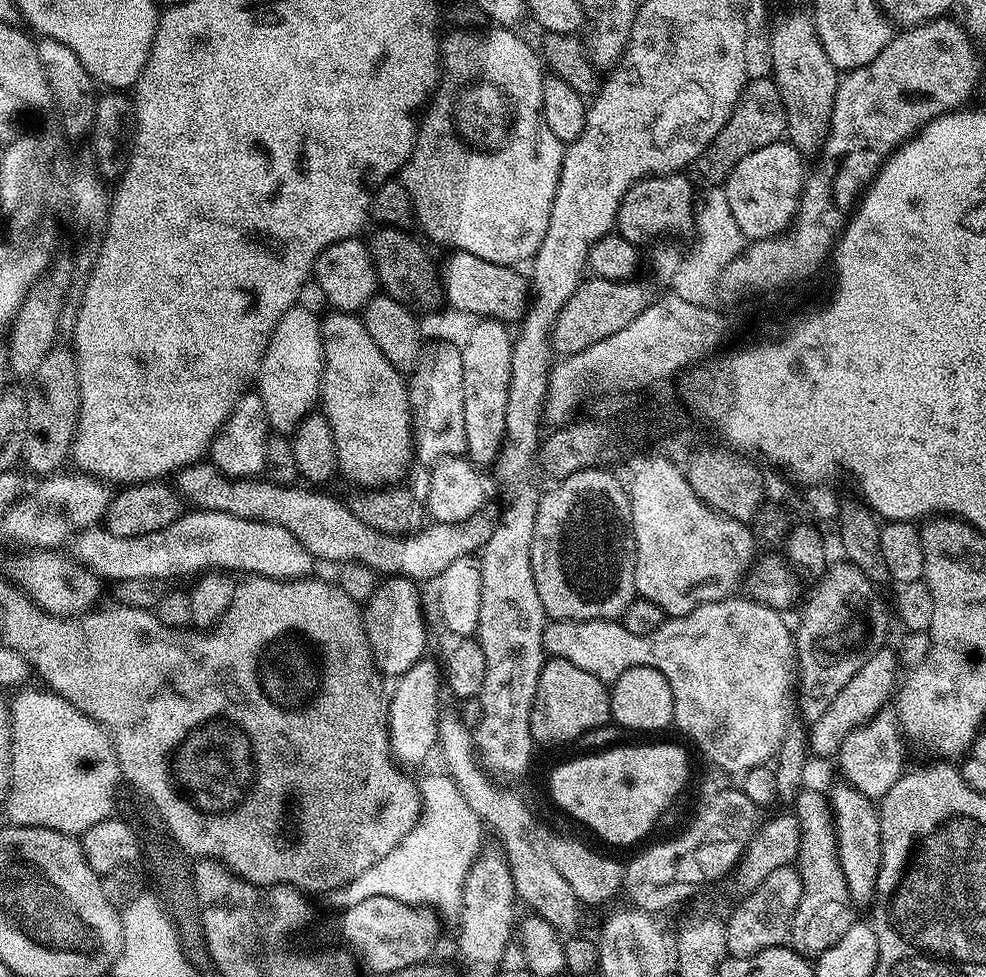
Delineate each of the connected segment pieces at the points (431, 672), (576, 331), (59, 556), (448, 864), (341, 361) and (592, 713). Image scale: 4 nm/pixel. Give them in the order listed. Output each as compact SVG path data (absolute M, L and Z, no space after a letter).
M431 658L414 662L406 674L395 677L388 696L388 737L392 759L401 766L420 764L431 752L438 748L440 735L438 722L442 705L440 705L440 688L442 692L442 668Z
M585 278L570 294L570 302L562 306L552 331L552 351L561 357L573 356L610 334L618 334L622 326L630 326L646 306L650 306L658 295L658 289L648 280L633 278L631 280L601 280Z
M20 550L15 554L17 556L8 556L4 560L3 575L15 587L23 590L32 603L37 604L43 612L49 612L51 616L79 616L89 610L97 607L96 599L100 596L101 577L96 576L85 568L84 565L65 554L60 550Z
M440 772L419 781L420 817L414 830L410 830L386 858L374 862L370 870L358 874L358 878L343 888L327 893L330 907L343 910L366 902L366 898L398 898L398 902L435 908L440 914L459 913L466 874L482 851L480 839L486 832L478 814L474 814L466 798L462 798L462 790L458 790L451 776Z
M329 311L320 321L320 333L322 334L322 346L324 347L324 373L320 383L320 400L324 417L330 422L330 430L334 434L334 446L336 447L336 466L339 475L345 476L355 487L360 490L371 490L374 488L390 488L401 483L400 480L408 472L408 463L414 460L414 445L412 442L412 408L408 405L408 385L405 377L390 362L386 362L382 350L374 343L374 338L366 330L363 319L351 312Z
M557 656L545 659L530 710L530 734L537 745L568 744L612 720L610 688L594 674Z

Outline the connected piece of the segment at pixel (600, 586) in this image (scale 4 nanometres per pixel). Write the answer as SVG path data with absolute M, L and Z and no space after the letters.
M607 467L582 468L568 477L561 479L549 492L545 491L538 502L538 514L534 518L534 542L530 550L530 562L534 570L534 586L538 586L538 598L542 598L545 617L549 621L554 620L614 620L619 621L623 617L626 606L637 599L634 586L634 558L636 557L636 543L634 542L634 530L632 529L632 511L630 510L630 498L625 481L619 480L614 473L608 472Z

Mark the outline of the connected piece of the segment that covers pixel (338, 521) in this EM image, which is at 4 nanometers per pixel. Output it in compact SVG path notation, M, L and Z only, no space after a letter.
M210 462L191 464L175 473L175 491L178 493L185 505L202 512L221 512L222 514L234 514L238 518L247 520L261 520L271 524L281 524L317 561L336 560L340 564L362 564L370 566L381 575L408 576L417 582L424 582L424 534L421 530L416 533L409 533L405 537L388 535L378 531L372 526L362 522L362 518L351 512L347 503L335 500L327 496L324 490L313 490L308 486L285 486L276 484L267 478L253 478L250 480L236 480L232 476L222 474Z

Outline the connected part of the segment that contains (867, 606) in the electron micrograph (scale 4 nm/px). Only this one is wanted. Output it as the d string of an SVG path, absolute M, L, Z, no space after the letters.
M839 562L827 569L819 577L816 589L812 597L805 599L802 604L804 613L800 616L800 625L795 625L794 639L796 642L796 664L798 667L798 716L801 716L805 725L811 726L826 714L826 709L834 702L834 698L858 674L862 662L870 658L880 648L885 647L888 636L888 616L890 620L890 608L884 605L880 597L881 589L858 570L858 566L847 562Z

